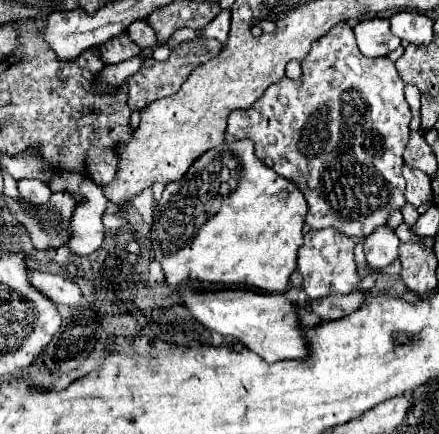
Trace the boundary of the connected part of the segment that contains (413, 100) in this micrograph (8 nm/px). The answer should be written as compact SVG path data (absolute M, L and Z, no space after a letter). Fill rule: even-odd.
M406 85L404 88L404 95L412 114L410 129L420 129L420 91L414 85Z

